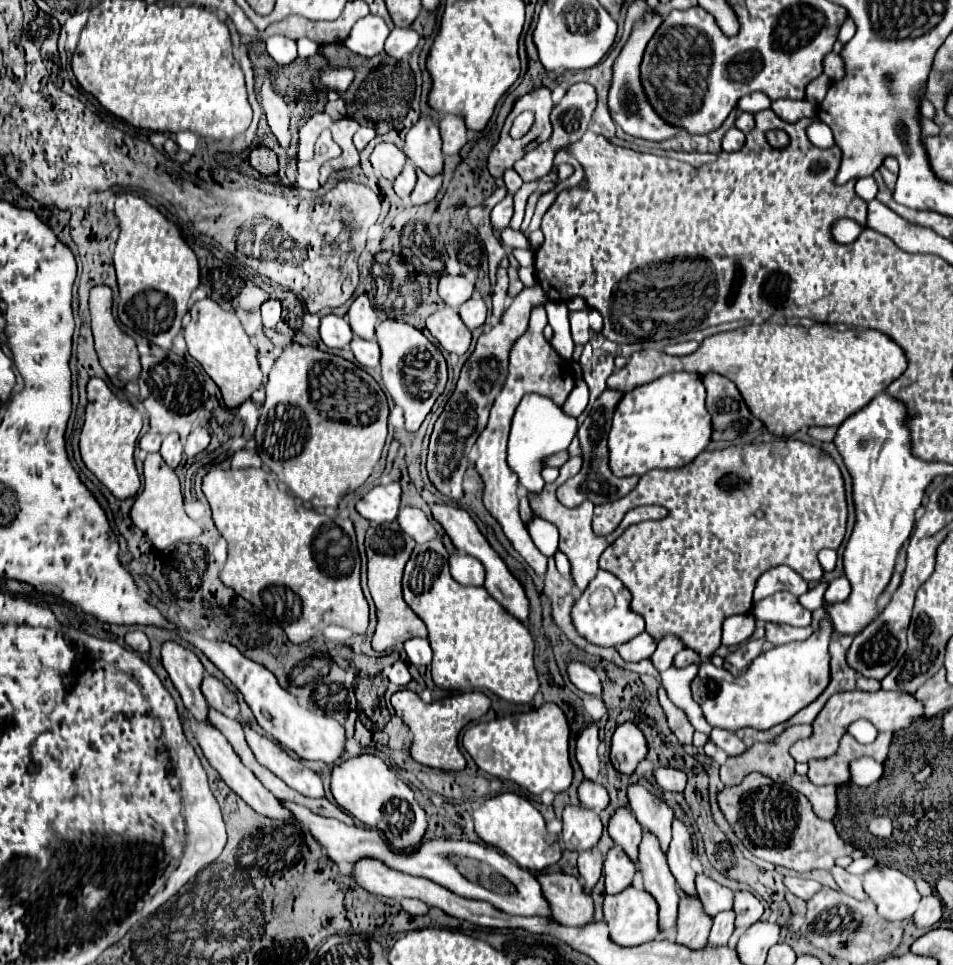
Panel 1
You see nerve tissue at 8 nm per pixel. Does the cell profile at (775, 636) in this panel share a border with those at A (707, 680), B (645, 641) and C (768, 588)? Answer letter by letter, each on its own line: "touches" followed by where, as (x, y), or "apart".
A: touches (795, 641)
B: apart
C: apart

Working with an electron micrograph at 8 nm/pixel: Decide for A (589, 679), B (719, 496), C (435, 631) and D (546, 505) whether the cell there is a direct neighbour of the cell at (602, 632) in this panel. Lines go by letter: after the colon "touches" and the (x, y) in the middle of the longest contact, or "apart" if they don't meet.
A: apart
B: touches (629, 592)
C: apart
D: touches (589, 581)

